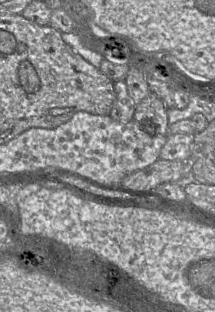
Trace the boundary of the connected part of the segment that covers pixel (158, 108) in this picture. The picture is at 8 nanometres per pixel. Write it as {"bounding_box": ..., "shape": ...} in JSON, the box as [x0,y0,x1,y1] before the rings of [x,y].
{"bounding_box":[133,93,168,135],"shape":[[[154,93],[146,96],[137,106],[133,120],[150,135],[168,135],[168,108]]]}

